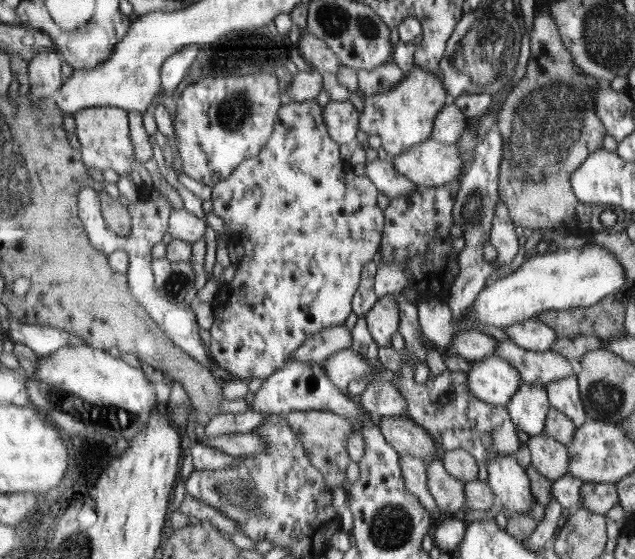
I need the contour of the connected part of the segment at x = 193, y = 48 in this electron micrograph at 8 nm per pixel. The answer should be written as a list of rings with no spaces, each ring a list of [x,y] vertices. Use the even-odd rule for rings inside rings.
[[[191,44],[177,50],[177,53],[170,55],[162,66],[162,89],[167,92],[174,93],[177,85],[183,81],[183,77],[187,75],[191,67],[191,63],[197,59],[199,55],[198,44]]]

